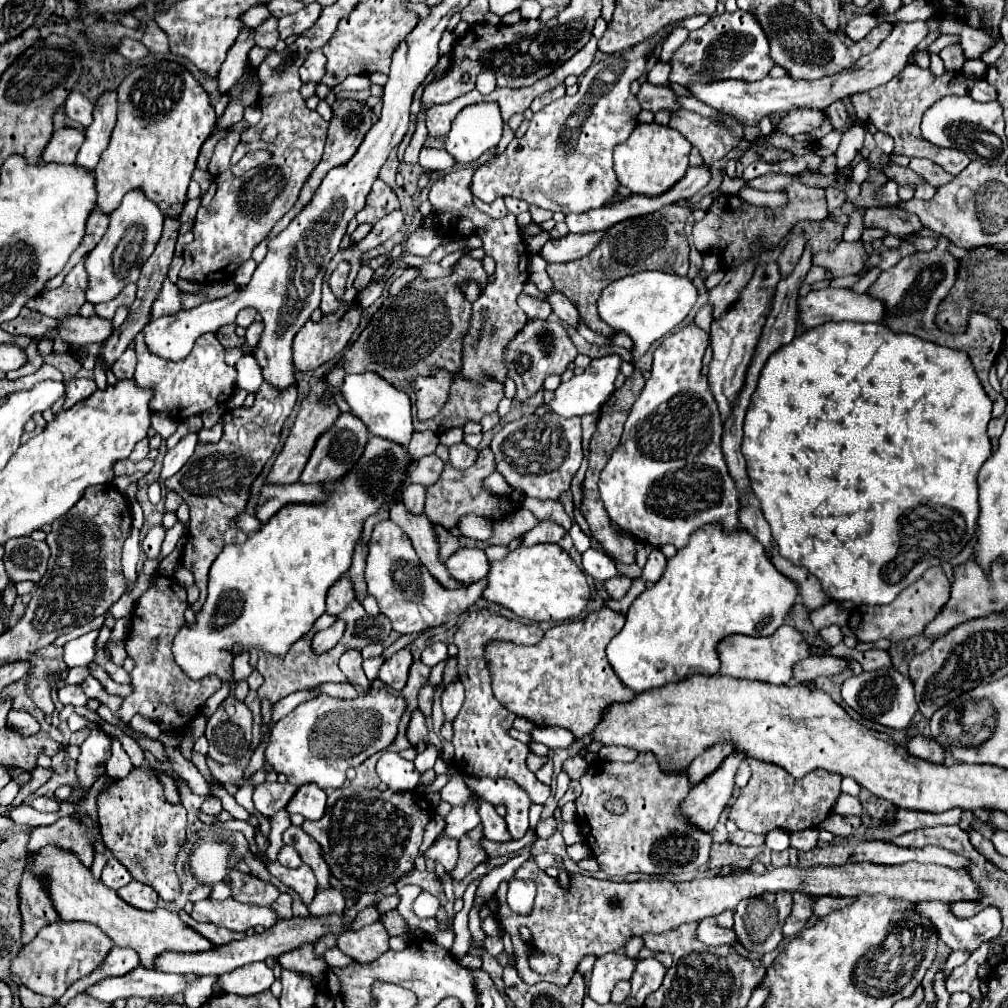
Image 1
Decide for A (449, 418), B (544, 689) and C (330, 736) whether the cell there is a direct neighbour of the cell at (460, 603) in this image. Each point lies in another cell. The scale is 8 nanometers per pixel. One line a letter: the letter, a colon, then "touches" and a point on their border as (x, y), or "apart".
A: apart
B: apart
C: apart

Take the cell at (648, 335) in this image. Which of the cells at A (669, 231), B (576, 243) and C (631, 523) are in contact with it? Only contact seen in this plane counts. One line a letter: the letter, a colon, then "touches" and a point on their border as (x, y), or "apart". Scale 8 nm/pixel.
A: touches (625, 276)
B: apart
C: touches (671, 332)

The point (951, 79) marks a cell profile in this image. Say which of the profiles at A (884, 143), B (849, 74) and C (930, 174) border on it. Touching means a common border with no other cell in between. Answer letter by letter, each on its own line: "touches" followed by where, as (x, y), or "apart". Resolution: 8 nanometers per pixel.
A: touches (890, 136)
B: touches (880, 85)
C: touches (926, 158)

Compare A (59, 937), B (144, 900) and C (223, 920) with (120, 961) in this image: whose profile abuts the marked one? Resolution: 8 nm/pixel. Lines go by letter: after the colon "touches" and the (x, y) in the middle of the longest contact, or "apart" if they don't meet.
A: touches (87, 974)
B: apart
C: apart

